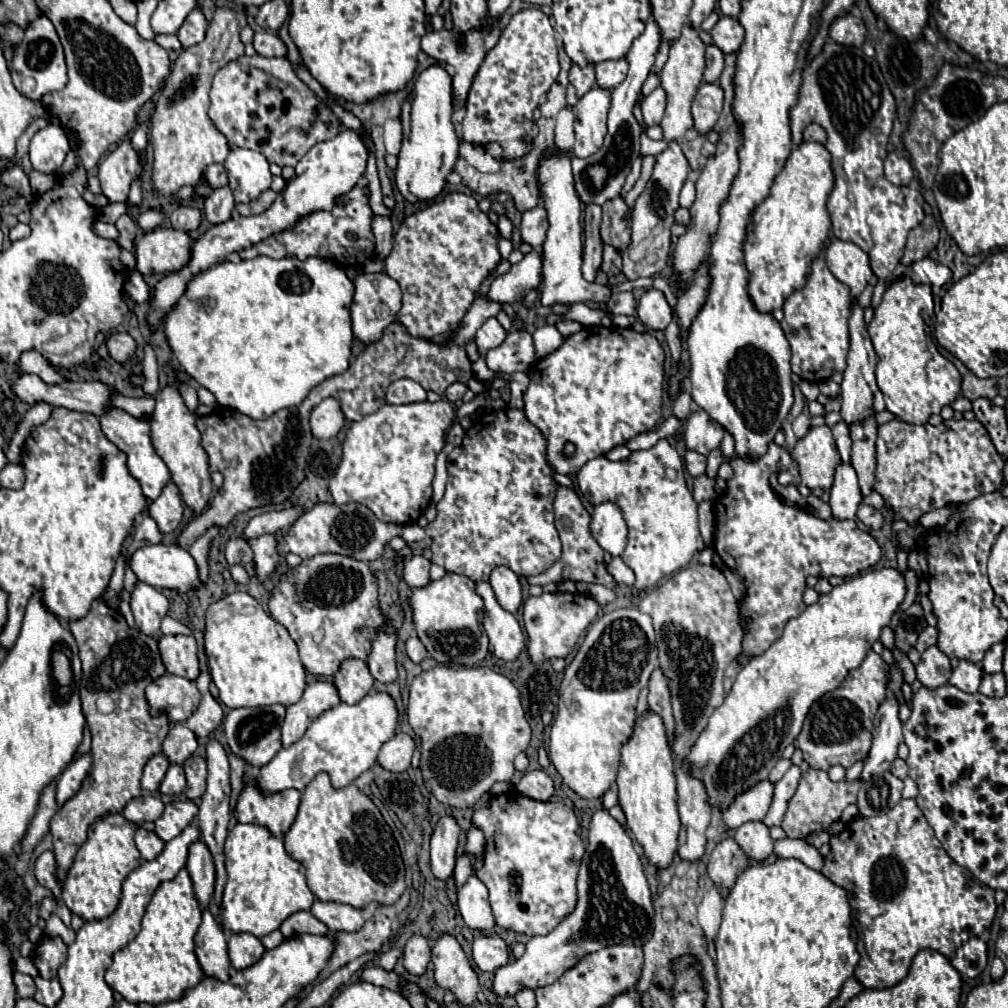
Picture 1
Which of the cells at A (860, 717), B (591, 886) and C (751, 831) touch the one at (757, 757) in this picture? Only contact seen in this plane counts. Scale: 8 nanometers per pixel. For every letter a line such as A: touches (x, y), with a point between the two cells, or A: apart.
A: touches (828, 692)
B: apart
C: apart

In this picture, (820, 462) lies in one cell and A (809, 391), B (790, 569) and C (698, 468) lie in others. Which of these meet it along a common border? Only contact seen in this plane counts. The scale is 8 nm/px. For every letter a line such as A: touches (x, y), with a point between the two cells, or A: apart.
A: apart
B: touches (794, 459)
C: apart

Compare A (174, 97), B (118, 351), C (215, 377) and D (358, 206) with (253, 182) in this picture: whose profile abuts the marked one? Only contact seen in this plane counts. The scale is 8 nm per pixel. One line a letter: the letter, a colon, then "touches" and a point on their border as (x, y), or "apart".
A: touches (227, 155)
B: apart
C: apart
D: apart

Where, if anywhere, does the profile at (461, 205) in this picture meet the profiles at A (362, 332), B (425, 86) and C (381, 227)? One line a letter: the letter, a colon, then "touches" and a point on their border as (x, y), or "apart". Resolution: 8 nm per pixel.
A: touches (400, 289)
B: touches (433, 199)
C: touches (390, 250)

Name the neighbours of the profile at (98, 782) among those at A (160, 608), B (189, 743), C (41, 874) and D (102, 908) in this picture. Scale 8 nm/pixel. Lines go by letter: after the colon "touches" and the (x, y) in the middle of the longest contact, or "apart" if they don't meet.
A: touches (145, 634)
B: touches (164, 738)
C: touches (55, 868)
D: touches (85, 839)

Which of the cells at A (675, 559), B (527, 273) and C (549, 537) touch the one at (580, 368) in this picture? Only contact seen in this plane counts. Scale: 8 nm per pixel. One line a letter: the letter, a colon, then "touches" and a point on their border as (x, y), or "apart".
A: touches (590, 460)
B: apart
C: touches (542, 439)

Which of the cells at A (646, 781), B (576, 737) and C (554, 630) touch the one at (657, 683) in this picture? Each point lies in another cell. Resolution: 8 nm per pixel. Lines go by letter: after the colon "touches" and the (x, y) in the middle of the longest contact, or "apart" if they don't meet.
A: touches (663, 722)
B: touches (650, 676)
C: apart

